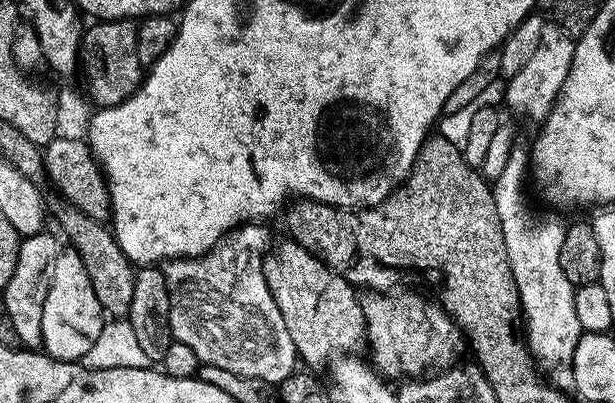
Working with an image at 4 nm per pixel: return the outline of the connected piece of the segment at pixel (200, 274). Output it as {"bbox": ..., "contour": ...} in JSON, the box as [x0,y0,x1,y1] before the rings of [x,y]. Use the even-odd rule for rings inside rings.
{"bbox":[161,224,299,384],"contour":[[[243,224],[206,254],[171,258],[161,269],[168,280],[173,341],[188,344],[199,363],[280,384],[295,373],[294,362],[299,361],[299,356],[264,276],[262,260],[272,241],[262,226],[265,225]]]}

